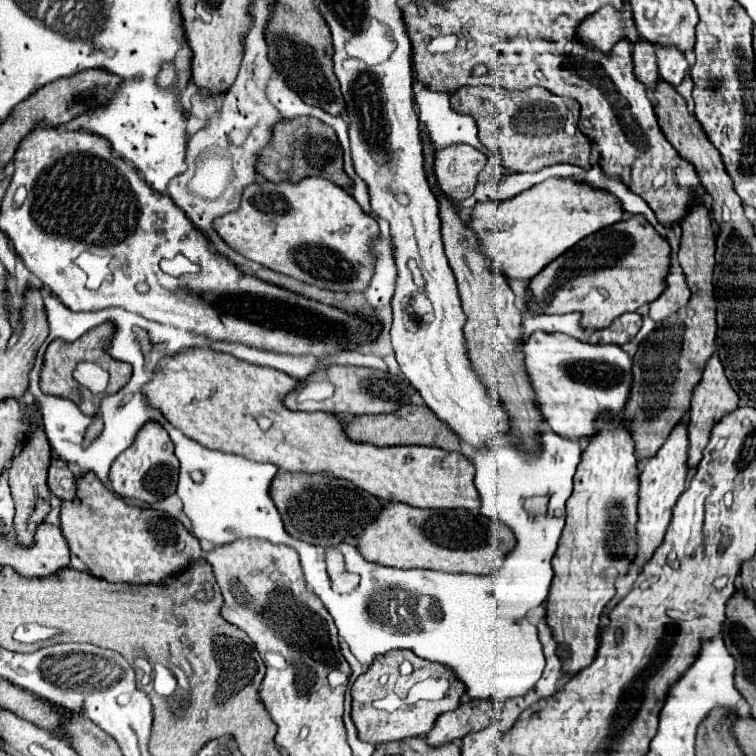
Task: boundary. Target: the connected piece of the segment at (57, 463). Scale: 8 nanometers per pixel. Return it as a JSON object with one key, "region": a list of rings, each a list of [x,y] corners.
{"region":[[[54,457],[48,469],[48,487],[56,497],[60,499],[74,499],[76,495],[76,485],[74,485],[74,475],[70,473],[66,461],[60,457]]]}

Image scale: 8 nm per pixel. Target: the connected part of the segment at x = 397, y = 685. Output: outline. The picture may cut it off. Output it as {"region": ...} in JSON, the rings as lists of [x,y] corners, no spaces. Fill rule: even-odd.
{"region":[[[398,649],[398,651],[390,651],[390,653],[384,653],[384,655],[378,655],[372,661],[372,665],[368,667],[368,671],[362,673],[352,685],[352,719],[354,719],[354,725],[358,727],[358,737],[362,741],[368,741],[368,743],[374,743],[374,745],[384,743],[384,741],[398,741],[398,739],[406,739],[406,737],[424,737],[434,727],[438,715],[442,715],[446,711],[454,711],[460,705],[460,697],[462,697],[464,691],[466,691],[466,685],[448,667],[442,667],[442,665],[430,663],[426,659],[420,659],[418,655],[414,655],[408,649]],[[404,659],[408,659],[414,665],[414,673],[406,675],[406,677],[400,675],[400,671],[398,671],[398,665]],[[382,675],[388,675],[388,683],[384,687],[380,685],[380,677]],[[426,677],[438,677],[438,679],[446,677],[448,683],[450,683],[450,689],[448,689],[446,697],[442,697],[440,701],[418,701],[414,705],[402,703],[394,711],[386,711],[386,709],[374,707],[378,699],[384,699],[390,693],[398,695],[400,699],[406,699],[410,687],[414,683],[426,679]]]}

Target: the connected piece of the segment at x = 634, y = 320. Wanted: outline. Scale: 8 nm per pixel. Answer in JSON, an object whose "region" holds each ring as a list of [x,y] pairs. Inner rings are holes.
{"region":[[[624,313],[610,327],[602,329],[600,343],[624,345],[640,331],[640,327],[642,327],[642,315],[640,313]]]}

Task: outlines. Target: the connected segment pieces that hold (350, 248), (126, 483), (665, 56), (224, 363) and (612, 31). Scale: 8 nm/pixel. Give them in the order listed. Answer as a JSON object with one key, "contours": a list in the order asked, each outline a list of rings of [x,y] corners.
{"contours":[[[[306,177],[300,183],[262,183],[250,185],[244,189],[244,197],[238,211],[232,211],[214,221],[214,229],[218,235],[240,255],[262,263],[268,269],[284,273],[288,277],[300,279],[308,285],[316,285],[320,289],[342,291],[342,293],[364,293],[372,275],[376,257],[372,253],[374,243],[380,237],[380,229],[374,217],[366,215],[356,199],[344,191],[342,187],[334,185],[328,179],[320,177]]],[[[148,421],[136,433],[136,441],[130,445],[130,449],[122,451],[112,463],[110,467],[112,491],[120,497],[156,503],[176,491],[178,469],[180,465],[178,465],[178,457],[174,455],[174,443],[168,437],[166,429],[156,421]]],[[[656,45],[656,57],[658,57],[660,77],[678,87],[688,69],[688,61],[684,53],[674,45]]],[[[204,347],[188,349],[176,357],[166,357],[160,365],[160,373],[156,373],[154,381],[144,387],[144,395],[176,429],[208,449],[240,455],[258,463],[272,463],[286,473],[326,473],[336,479],[342,477],[382,501],[400,501],[424,509],[468,509],[472,513],[480,509],[482,497],[474,487],[474,465],[462,453],[448,453],[438,447],[376,447],[352,441],[346,435],[346,423],[334,413],[286,409],[284,397],[298,387],[300,381],[282,371],[258,367],[228,353]]],[[[624,3],[624,11],[614,13],[614,9],[600,9],[592,17],[584,19],[584,25],[580,25],[580,37],[588,41],[588,45],[594,45],[594,49],[608,51],[620,37],[628,37],[630,41],[636,41],[632,33],[632,11],[630,5]]]]}

